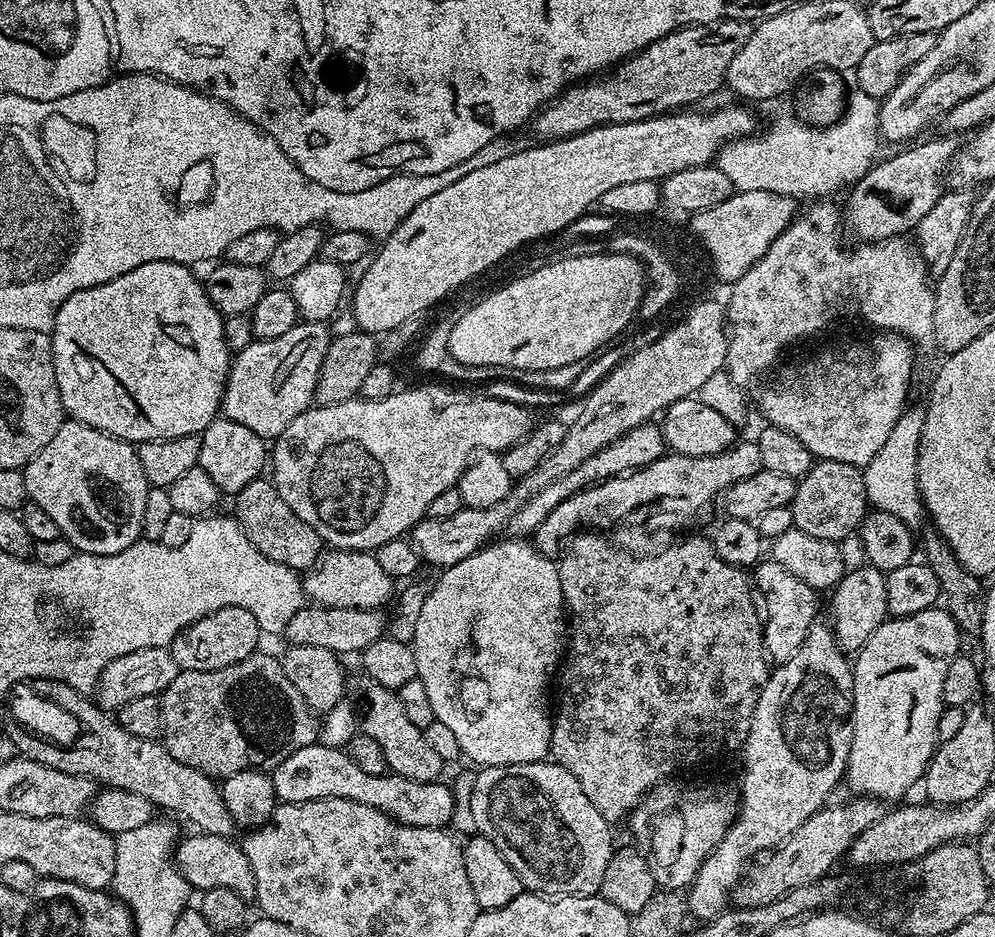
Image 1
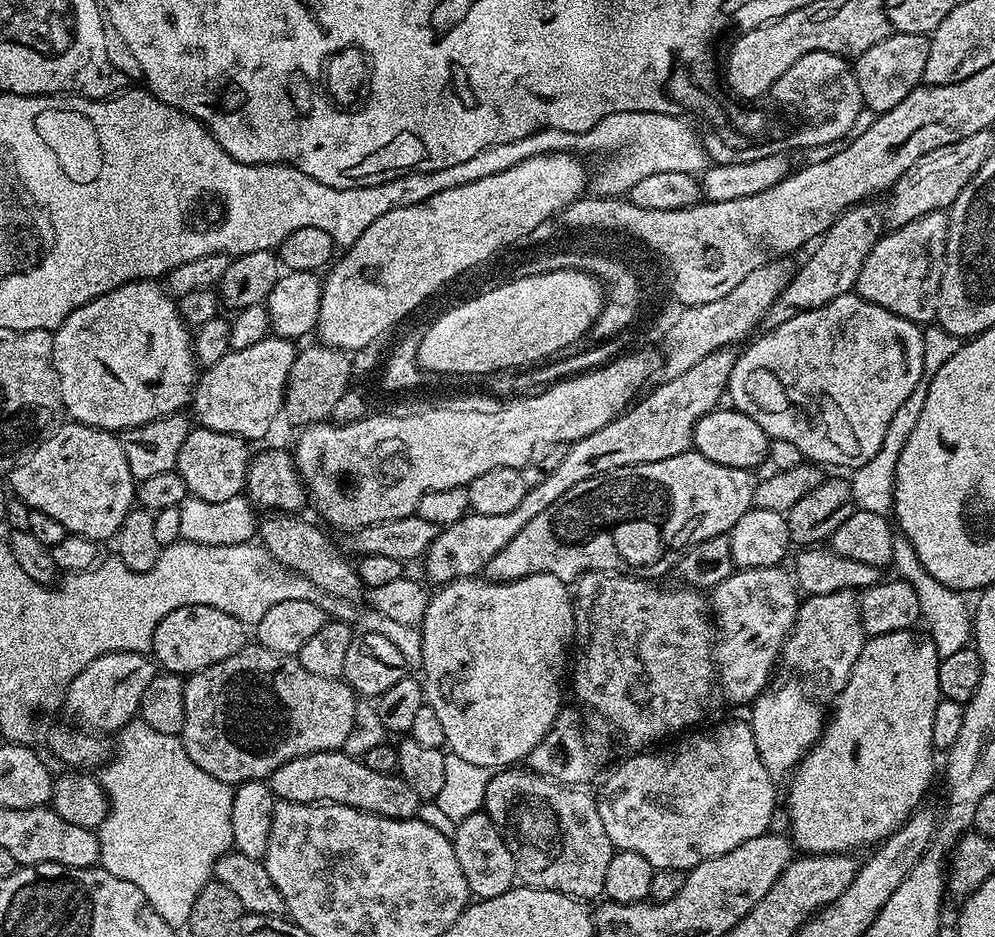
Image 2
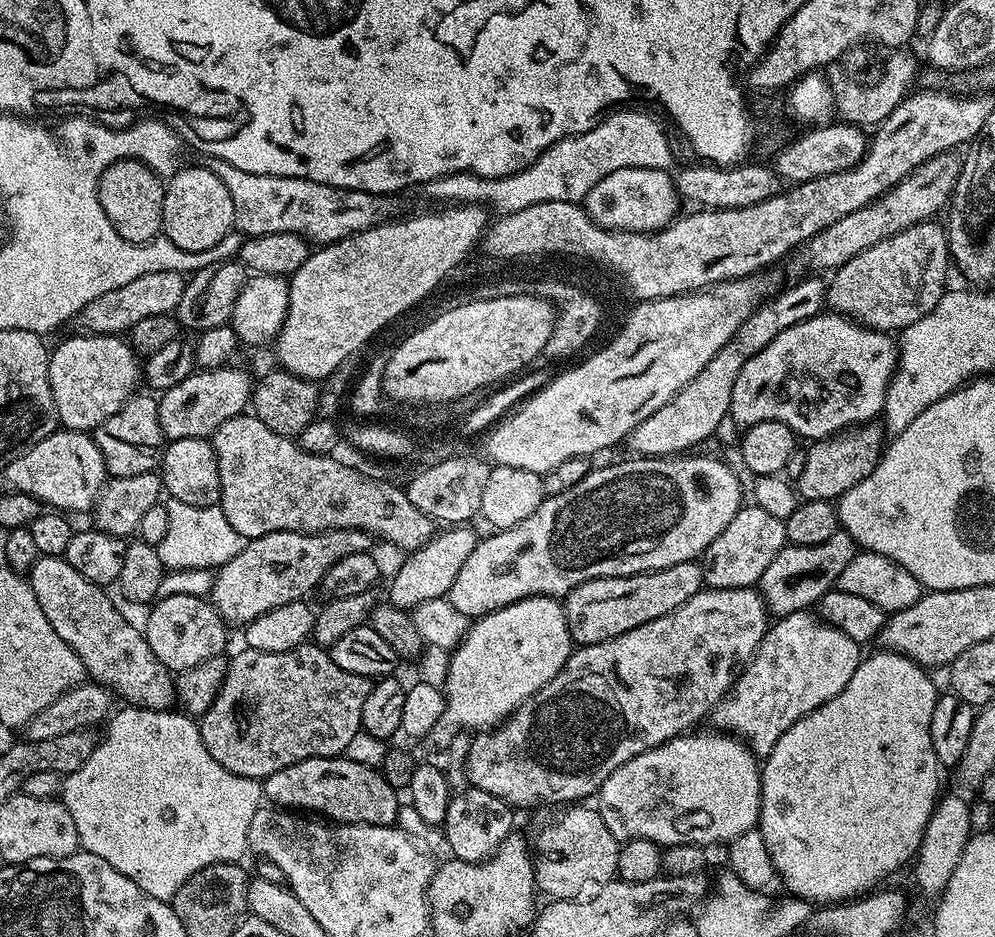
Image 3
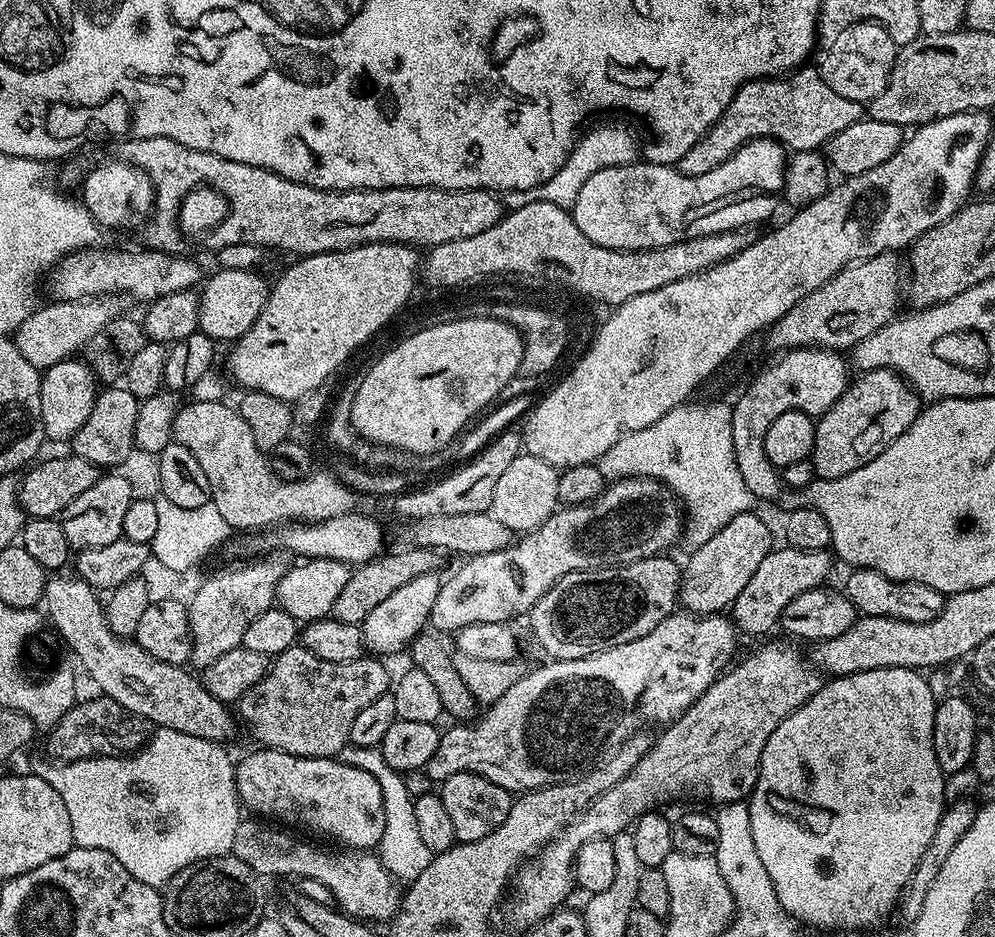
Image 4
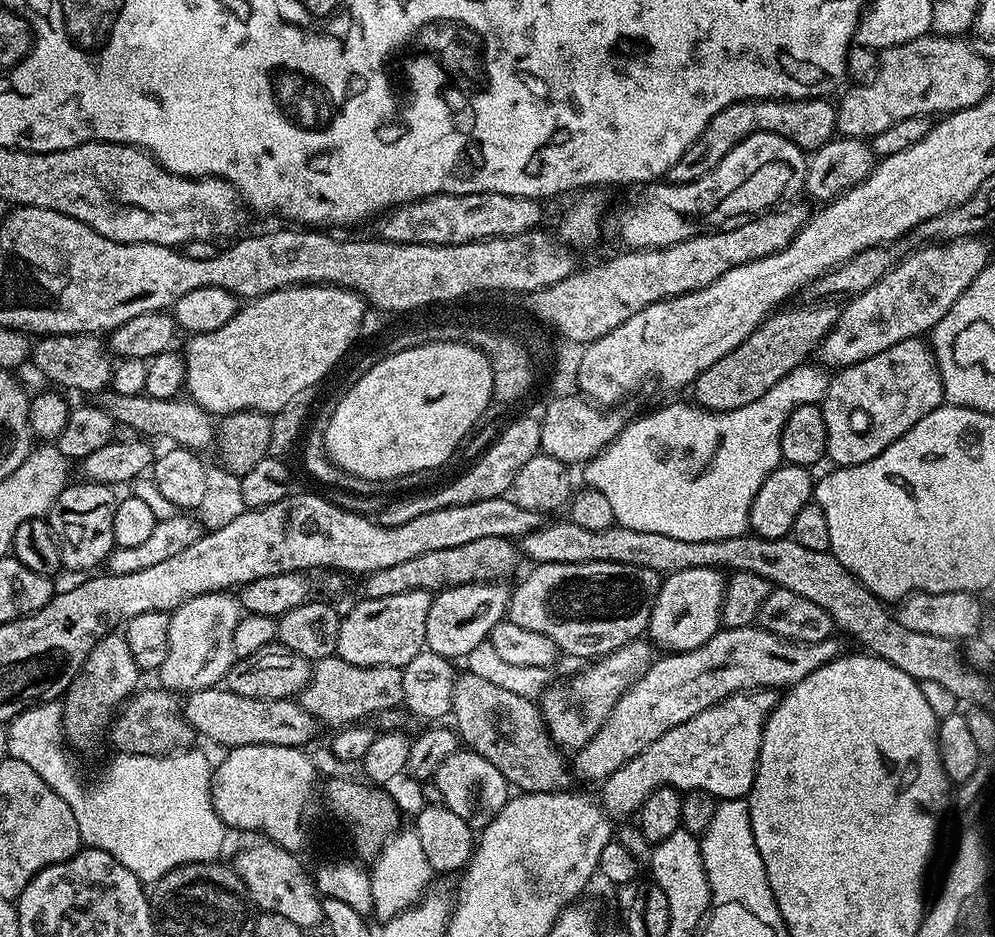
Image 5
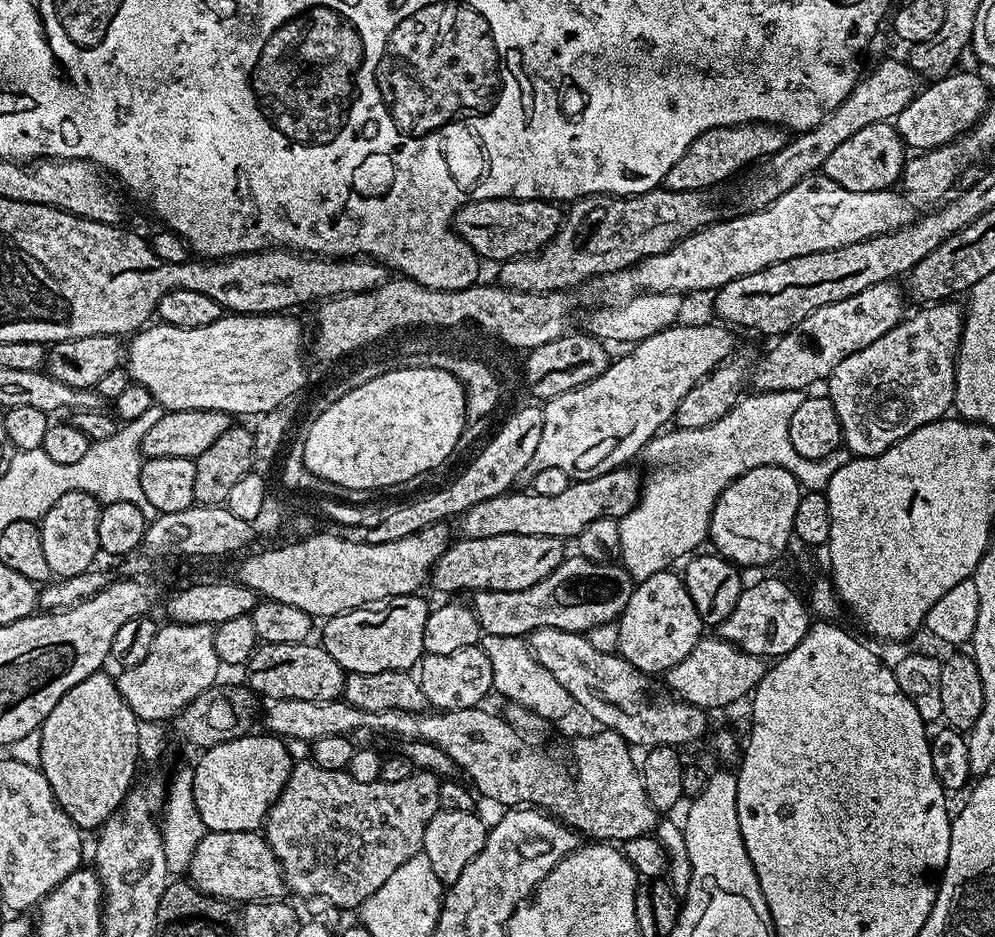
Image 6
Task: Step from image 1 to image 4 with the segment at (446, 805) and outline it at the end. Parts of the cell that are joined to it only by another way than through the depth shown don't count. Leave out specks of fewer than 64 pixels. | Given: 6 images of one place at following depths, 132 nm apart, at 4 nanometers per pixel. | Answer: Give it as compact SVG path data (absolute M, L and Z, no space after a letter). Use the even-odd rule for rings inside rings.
M263 746L255 750L257 752L242 757L236 764L236 793L240 796L241 805L252 811L249 813L260 818L271 818L293 829L305 828L308 832L317 832L328 840L337 840L340 843L337 845L348 850L372 850L379 845L382 830L385 829L385 810L382 789L374 774L366 774L366 770L358 766L346 766L339 758L329 758L327 755L295 756Z

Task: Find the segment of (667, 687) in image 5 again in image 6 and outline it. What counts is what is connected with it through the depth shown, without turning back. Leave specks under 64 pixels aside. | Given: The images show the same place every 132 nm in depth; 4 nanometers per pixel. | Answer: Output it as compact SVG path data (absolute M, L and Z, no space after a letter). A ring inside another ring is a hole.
M702 638L694 646L694 650L690 650L690 654L686 654L682 662L678 662L678 666L666 673L666 680L673 688L669 689L679 699L705 710L713 710L712 708L724 708L727 704L742 699L744 695L745 699L755 692L765 671L766 664L761 657L743 652L738 646L719 638Z

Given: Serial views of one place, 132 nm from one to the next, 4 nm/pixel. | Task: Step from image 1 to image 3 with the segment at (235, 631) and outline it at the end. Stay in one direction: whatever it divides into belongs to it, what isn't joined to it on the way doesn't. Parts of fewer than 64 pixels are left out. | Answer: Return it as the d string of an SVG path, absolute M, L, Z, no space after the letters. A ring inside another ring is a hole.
M194 594L161 595L147 612L148 617L142 623L144 637L146 642L150 642L150 650L154 650L154 658L158 658L158 662L162 662L162 666L166 666L169 672L185 672L190 670L190 666L198 666L198 662L206 662L206 658L214 658L225 651L223 648L228 644L230 628L220 617L220 612L211 599Z

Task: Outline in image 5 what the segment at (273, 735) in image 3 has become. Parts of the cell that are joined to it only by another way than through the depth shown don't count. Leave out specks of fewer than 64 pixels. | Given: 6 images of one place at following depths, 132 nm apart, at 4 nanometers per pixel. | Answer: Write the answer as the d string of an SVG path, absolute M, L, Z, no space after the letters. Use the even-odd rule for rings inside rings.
M327 656L312 664L312 677L300 693L298 702L315 716L321 725L329 724L332 730L355 725L363 716L375 717L404 703L402 694L403 668L394 666L350 666L341 656Z

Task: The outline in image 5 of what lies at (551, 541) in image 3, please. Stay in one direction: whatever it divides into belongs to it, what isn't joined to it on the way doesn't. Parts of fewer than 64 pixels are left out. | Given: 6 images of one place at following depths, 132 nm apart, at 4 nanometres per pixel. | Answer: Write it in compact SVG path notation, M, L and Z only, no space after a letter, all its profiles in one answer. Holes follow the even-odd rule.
M504 582L486 584L463 584L445 588L433 595L430 614L426 614L427 651L449 658L467 658L479 643L491 637L494 626L505 619L508 611L509 585Z

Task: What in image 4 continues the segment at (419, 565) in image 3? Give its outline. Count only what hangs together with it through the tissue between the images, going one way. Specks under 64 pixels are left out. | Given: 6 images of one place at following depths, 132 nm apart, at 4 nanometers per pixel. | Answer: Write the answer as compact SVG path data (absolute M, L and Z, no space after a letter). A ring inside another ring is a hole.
M436 572L422 574L422 578L413 578L406 582L390 598L385 598L379 606L374 606L370 614L366 614L362 631L364 633L364 646L369 653L380 658L389 658L395 652L402 653L407 649L413 639L429 627L434 610L434 598L438 598L438 590L442 583Z

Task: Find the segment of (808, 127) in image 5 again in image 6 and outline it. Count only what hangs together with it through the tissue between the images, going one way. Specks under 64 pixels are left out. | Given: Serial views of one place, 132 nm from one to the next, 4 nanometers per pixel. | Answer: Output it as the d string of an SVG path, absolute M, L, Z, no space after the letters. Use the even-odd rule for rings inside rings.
M738 124L735 128L711 128L694 138L686 154L682 154L682 158L678 158L674 166L670 166L663 187L669 192L702 192L715 189L715 184L730 179L735 172L743 173L749 166L778 154L778 150L782 150L782 146L786 146L789 139L789 133L778 124Z

